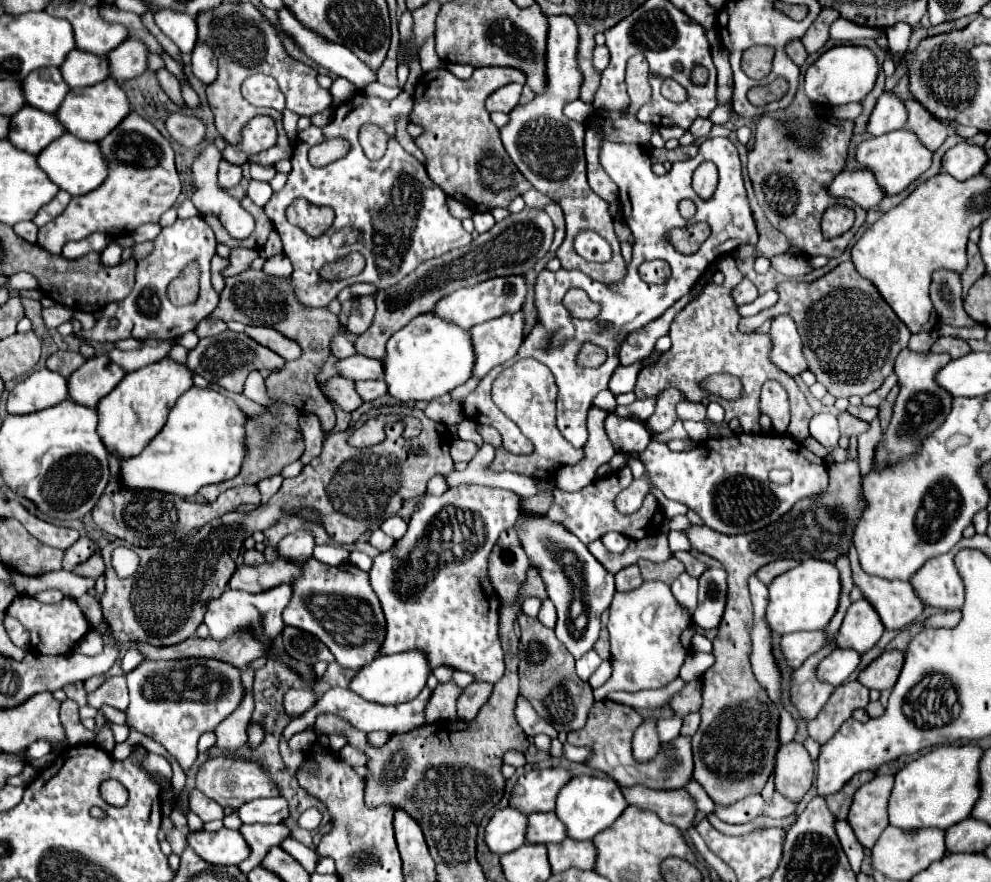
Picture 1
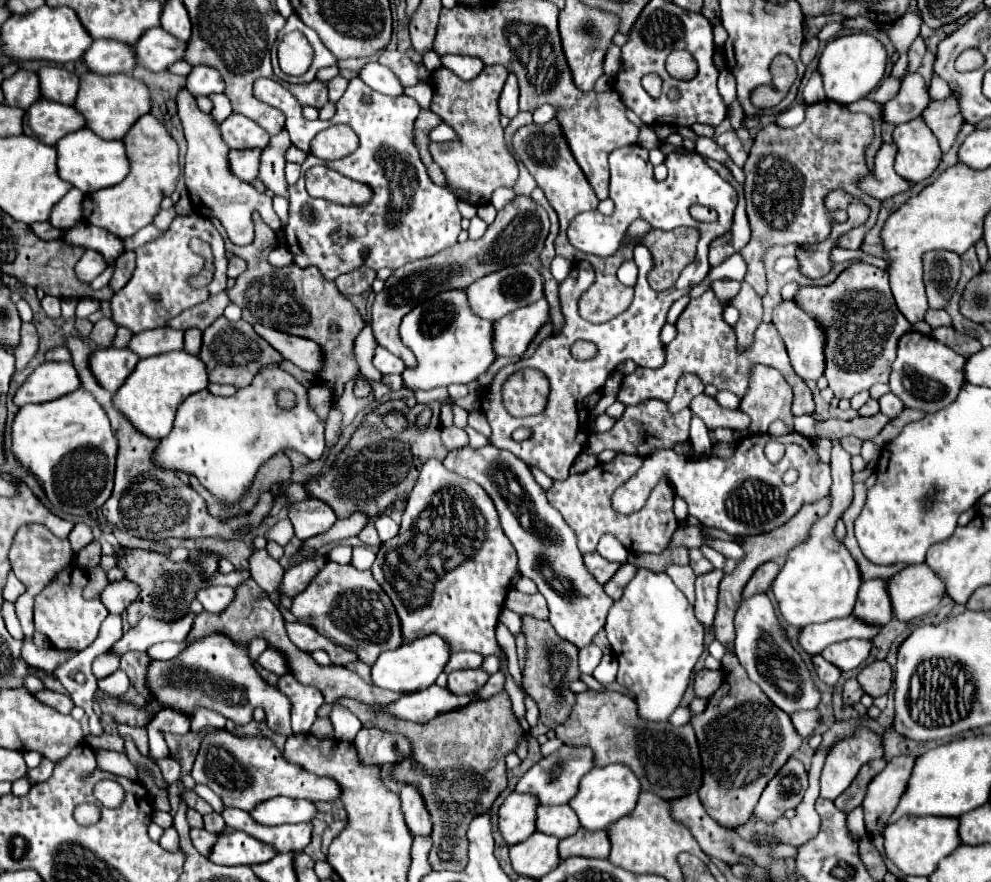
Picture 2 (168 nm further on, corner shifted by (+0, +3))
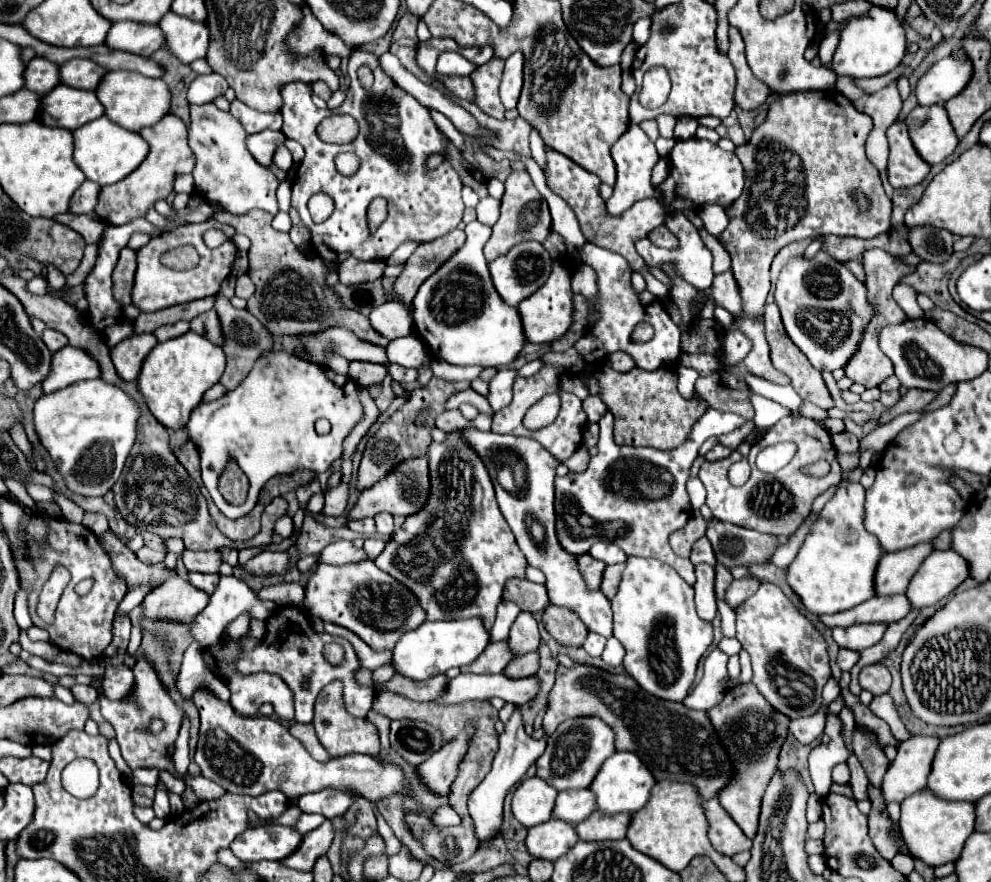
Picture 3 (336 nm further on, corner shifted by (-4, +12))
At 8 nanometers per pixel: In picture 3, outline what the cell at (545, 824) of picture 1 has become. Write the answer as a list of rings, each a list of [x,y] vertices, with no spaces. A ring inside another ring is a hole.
[[[589,789],[561,791],[555,801],[553,817],[577,825],[595,811],[595,795]]]

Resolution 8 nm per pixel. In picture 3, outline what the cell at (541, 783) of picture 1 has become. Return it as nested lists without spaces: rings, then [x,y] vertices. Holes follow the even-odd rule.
[[[577,717],[569,719],[549,737],[545,753],[537,759],[537,777],[547,781],[557,791],[585,789],[591,785],[603,759],[615,753],[613,731],[599,717]]]

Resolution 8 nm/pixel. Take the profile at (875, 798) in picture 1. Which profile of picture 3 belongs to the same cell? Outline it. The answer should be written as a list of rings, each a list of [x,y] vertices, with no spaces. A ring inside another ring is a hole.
[[[909,737],[907,741],[899,743],[897,757],[891,761],[881,785],[885,803],[901,803],[905,797],[927,785],[927,775],[937,745],[937,737]]]

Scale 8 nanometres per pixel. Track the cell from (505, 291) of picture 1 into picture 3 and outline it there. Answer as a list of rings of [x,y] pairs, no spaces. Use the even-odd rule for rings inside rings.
[[[527,241],[527,243],[515,245],[507,255],[501,255],[499,259],[491,261],[489,271],[491,271],[491,279],[493,279],[493,285],[499,293],[499,297],[503,297],[503,301],[507,305],[515,307],[519,301],[533,295],[547,281],[547,277],[551,273],[551,259],[541,243]]]

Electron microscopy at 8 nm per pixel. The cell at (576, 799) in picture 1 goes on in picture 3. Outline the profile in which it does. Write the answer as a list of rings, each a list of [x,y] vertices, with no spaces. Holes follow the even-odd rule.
[[[621,751],[621,753],[613,753],[609,759],[603,761],[603,765],[599,767],[599,773],[595,775],[589,789],[595,793],[597,811],[615,815],[615,813],[639,811],[647,803],[649,791],[653,785],[655,785],[655,779],[649,773],[649,769],[639,761],[639,757],[635,753]]]

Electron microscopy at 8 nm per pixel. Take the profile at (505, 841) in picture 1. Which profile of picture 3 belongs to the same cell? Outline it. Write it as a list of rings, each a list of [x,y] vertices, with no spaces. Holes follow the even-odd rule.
[[[531,777],[519,783],[519,787],[515,789],[511,811],[521,825],[533,827],[551,819],[555,797],[557,791],[551,785],[547,785],[539,777]]]

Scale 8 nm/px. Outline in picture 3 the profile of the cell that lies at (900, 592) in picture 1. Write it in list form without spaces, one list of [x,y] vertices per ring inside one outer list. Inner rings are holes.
[[[933,551],[923,559],[919,569],[909,581],[907,599],[913,609],[929,607],[947,597],[957,585],[961,585],[969,575],[967,561],[949,551]]]

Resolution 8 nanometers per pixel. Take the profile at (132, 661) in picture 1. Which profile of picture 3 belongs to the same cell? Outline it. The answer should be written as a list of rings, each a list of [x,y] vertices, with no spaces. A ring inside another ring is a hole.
[[[221,575],[219,587],[217,587],[215,593],[211,595],[209,605],[195,617],[195,621],[193,621],[193,625],[191,625],[191,637],[193,637],[195,641],[199,641],[203,647],[207,647],[207,645],[211,645],[211,641],[215,643],[215,641],[225,633],[227,625],[229,625],[231,621],[235,621],[239,615],[247,613],[249,619],[261,619],[261,621],[265,621],[265,619],[271,617],[271,613],[275,611],[275,607],[277,607],[277,605],[275,605],[273,601],[261,601],[259,595],[253,593],[253,589],[249,589],[249,585],[247,585],[245,581],[241,581],[241,579],[237,579],[235,575],[233,575],[233,577]]]

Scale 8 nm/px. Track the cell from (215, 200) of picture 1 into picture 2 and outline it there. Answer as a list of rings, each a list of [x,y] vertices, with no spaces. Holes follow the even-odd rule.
[[[187,90],[179,92],[177,106],[179,106],[179,118],[183,122],[185,138],[189,144],[189,150],[185,156],[185,166],[183,166],[183,172],[185,172],[183,176],[185,176],[185,186],[189,190],[191,206],[197,212],[207,210],[209,216],[219,218],[223,228],[227,230],[229,240],[237,246],[245,246],[245,244],[253,242],[253,220],[251,220],[253,212],[259,212],[259,216],[265,224],[269,224],[273,230],[279,230],[281,222],[279,222],[277,214],[273,212],[271,198],[267,194],[255,190],[249,182],[239,180],[231,172],[229,158],[227,158],[229,146],[225,144],[213,116],[201,112],[195,104],[195,98],[191,98],[191,94],[187,94]]]

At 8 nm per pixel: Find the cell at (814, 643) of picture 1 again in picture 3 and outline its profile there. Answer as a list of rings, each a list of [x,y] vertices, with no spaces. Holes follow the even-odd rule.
[[[893,595],[893,597],[871,597],[863,603],[859,603],[853,609],[847,609],[843,613],[833,615],[821,615],[821,623],[829,629],[835,627],[851,627],[859,623],[895,623],[903,619],[911,611],[911,605],[905,595]]]

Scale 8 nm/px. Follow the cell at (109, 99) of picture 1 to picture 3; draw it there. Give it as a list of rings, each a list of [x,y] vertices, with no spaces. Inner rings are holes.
[[[107,71],[103,75],[103,81],[95,89],[97,99],[105,107],[105,115],[115,121],[117,125],[139,131],[141,127],[155,125],[165,113],[169,113],[169,89],[161,79],[143,77],[133,71]]]

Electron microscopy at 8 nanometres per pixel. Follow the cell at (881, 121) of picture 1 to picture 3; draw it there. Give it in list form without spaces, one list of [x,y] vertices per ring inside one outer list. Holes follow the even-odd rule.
[[[951,57],[937,61],[929,71],[925,71],[915,87],[915,97],[919,105],[945,103],[955,97],[971,79],[971,61],[955,61]]]

